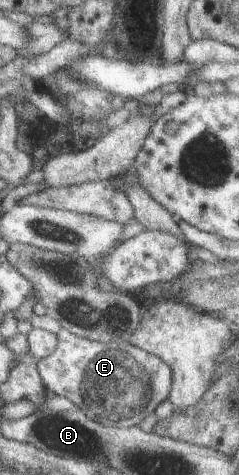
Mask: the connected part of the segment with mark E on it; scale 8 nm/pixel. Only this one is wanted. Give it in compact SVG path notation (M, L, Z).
M63 328L56 333L55 350L52 350L51 354L47 354L45 358L36 360L35 366L47 390L67 398L73 407L83 410L87 418L95 417L105 423L121 422L123 428L139 424L143 418L147 418L159 402L168 398L169 388L171 388L171 367L158 356L145 352L141 348L135 348L127 341L122 343L92 341Z

